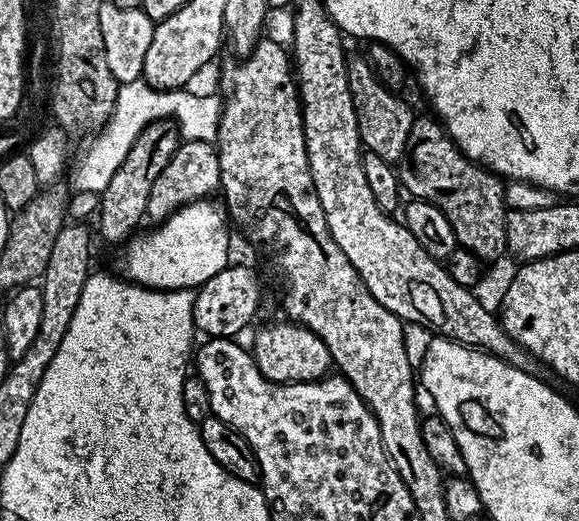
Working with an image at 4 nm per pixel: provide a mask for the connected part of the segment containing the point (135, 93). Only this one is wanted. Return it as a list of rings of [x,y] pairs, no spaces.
[[[143,78],[123,82],[117,91],[116,103],[109,120],[100,129],[72,173],[71,186],[76,191],[101,194],[131,150],[132,144],[146,125],[157,120],[175,119],[183,140],[215,142],[219,119],[222,118],[222,98],[219,94],[200,95],[192,89],[156,90]]]

